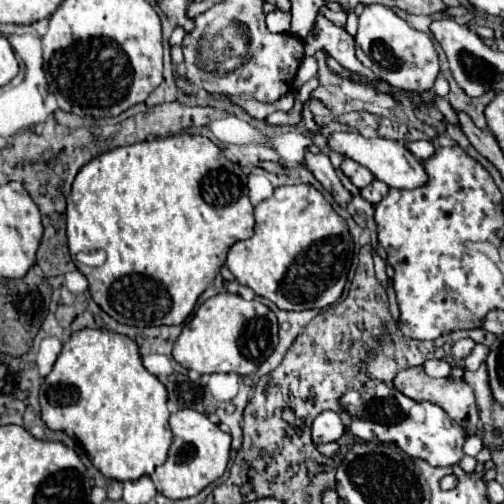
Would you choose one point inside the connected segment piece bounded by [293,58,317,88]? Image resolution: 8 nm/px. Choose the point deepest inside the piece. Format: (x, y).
(308, 69)

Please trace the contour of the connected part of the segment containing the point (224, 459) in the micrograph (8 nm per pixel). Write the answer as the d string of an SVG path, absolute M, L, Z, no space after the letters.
M179 410L171 414L169 426L173 430L173 444L163 466L155 470L155 488L171 500L189 498L199 494L211 482L215 482L227 468L231 436L213 424L205 414L197 410Z

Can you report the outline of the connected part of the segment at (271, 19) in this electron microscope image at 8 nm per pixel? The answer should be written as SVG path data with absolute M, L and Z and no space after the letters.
M281 10L267 14L267 28L271 32L289 32L289 24L291 24L291 14L283 14Z

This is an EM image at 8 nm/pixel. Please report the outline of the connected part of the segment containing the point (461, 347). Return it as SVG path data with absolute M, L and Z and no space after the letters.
M469 338L457 340L457 342L453 344L451 356L453 356L453 358L457 358L457 360L463 360L463 358L473 350L473 346L475 346L475 342L473 342L473 340L469 340Z

